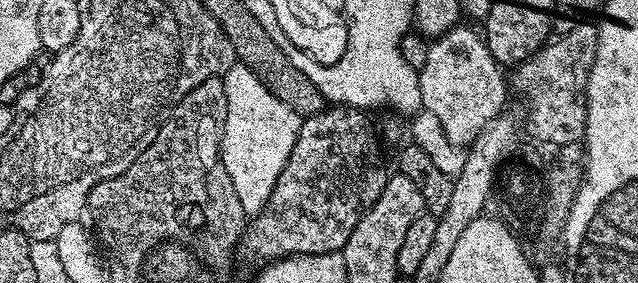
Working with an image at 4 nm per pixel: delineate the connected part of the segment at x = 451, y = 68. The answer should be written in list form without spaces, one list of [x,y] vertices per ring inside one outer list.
[[[465,25],[431,40],[426,65],[418,73],[423,110],[434,113],[454,145],[467,148],[505,110],[504,98],[510,95],[506,79],[500,76],[501,64],[490,53],[487,43]]]

